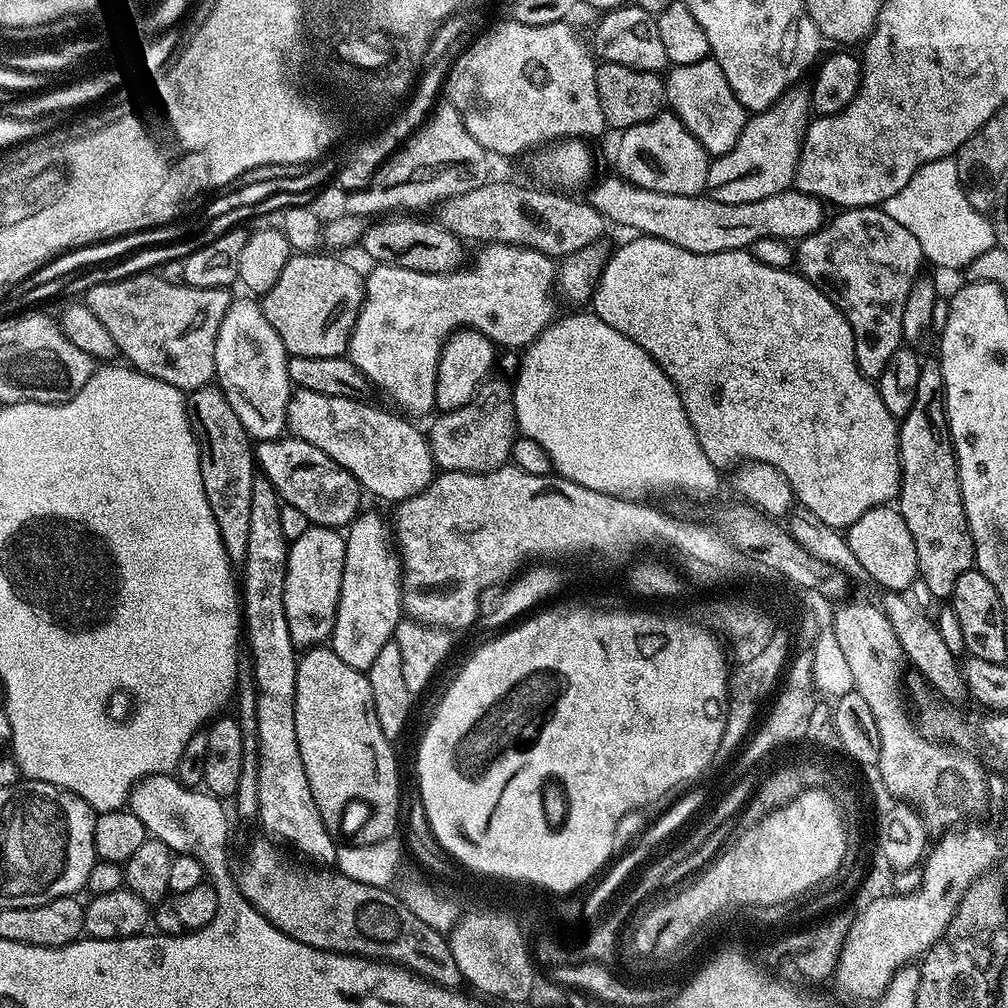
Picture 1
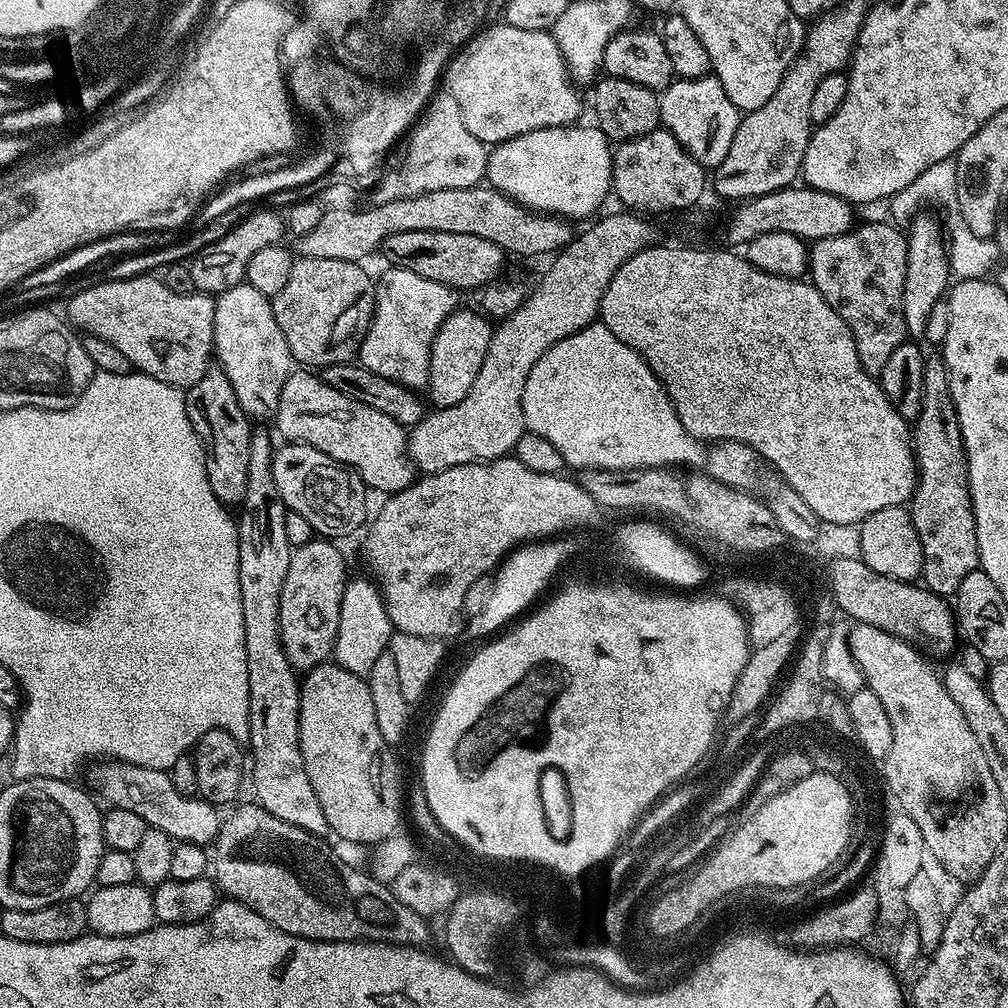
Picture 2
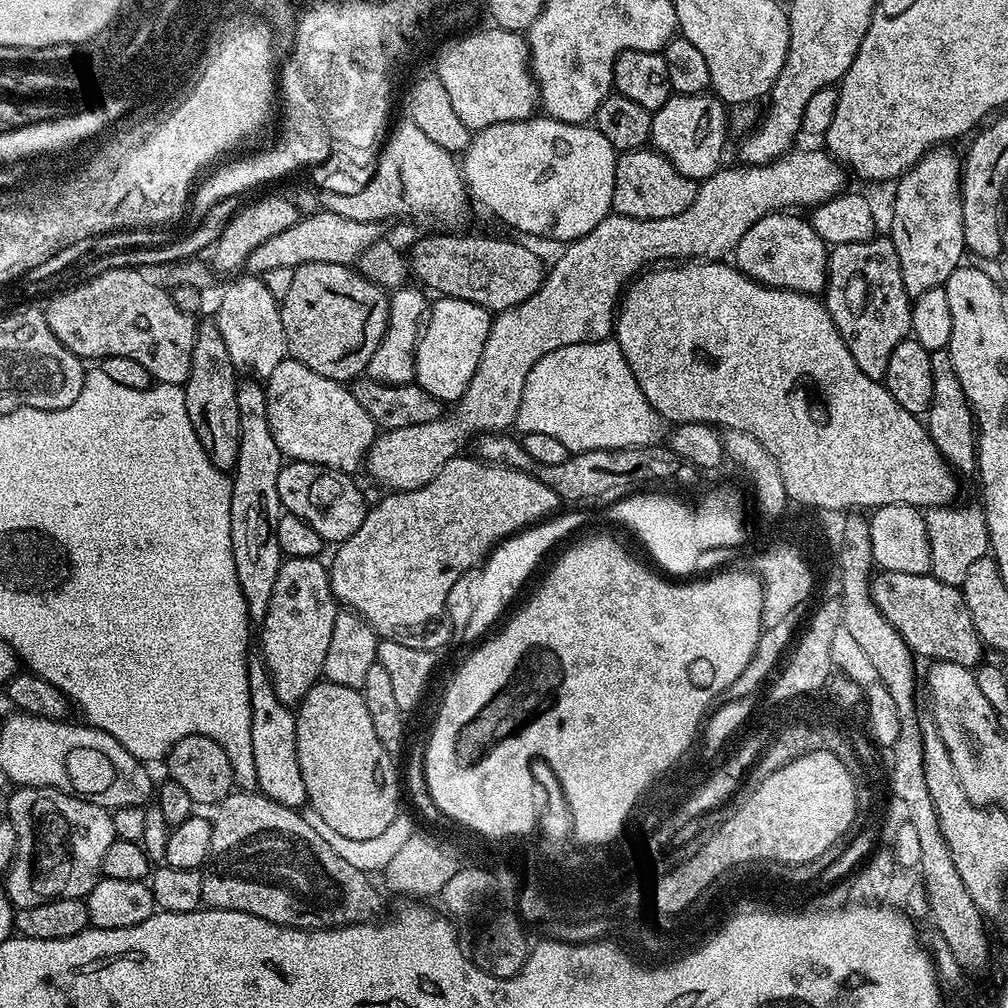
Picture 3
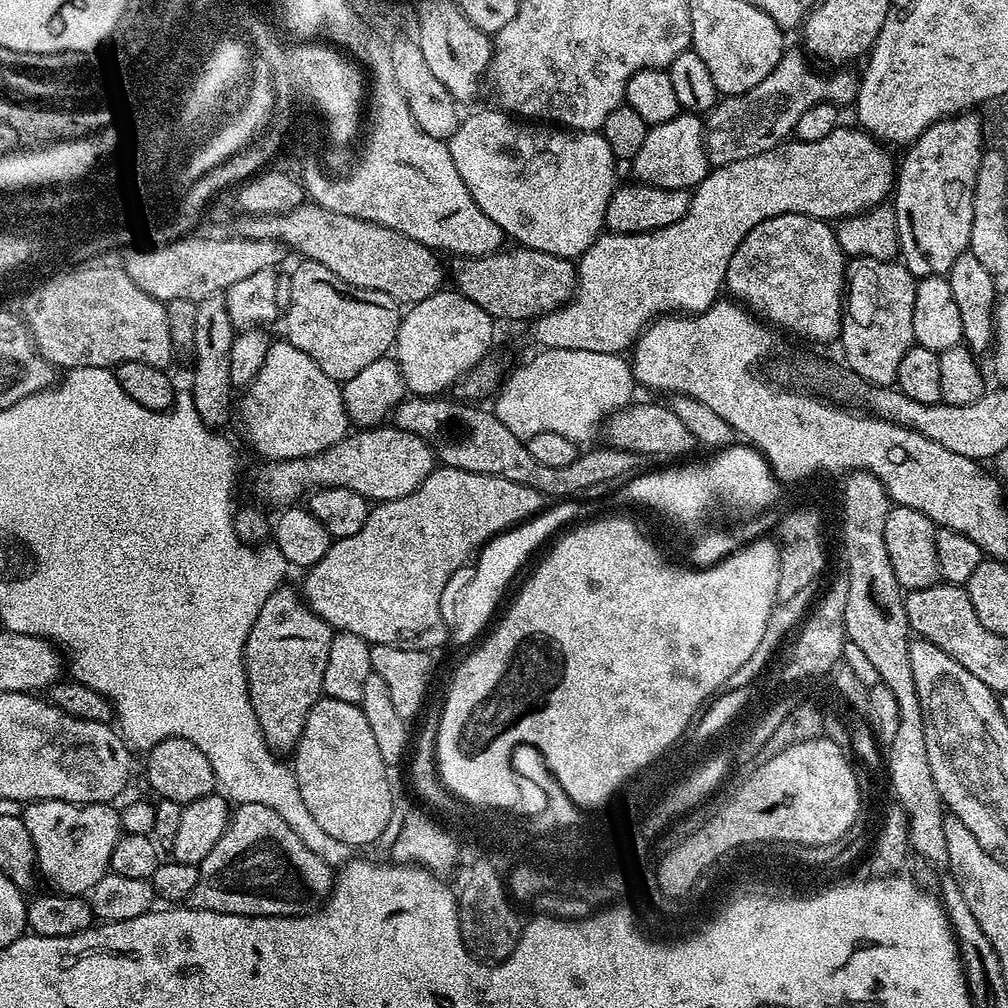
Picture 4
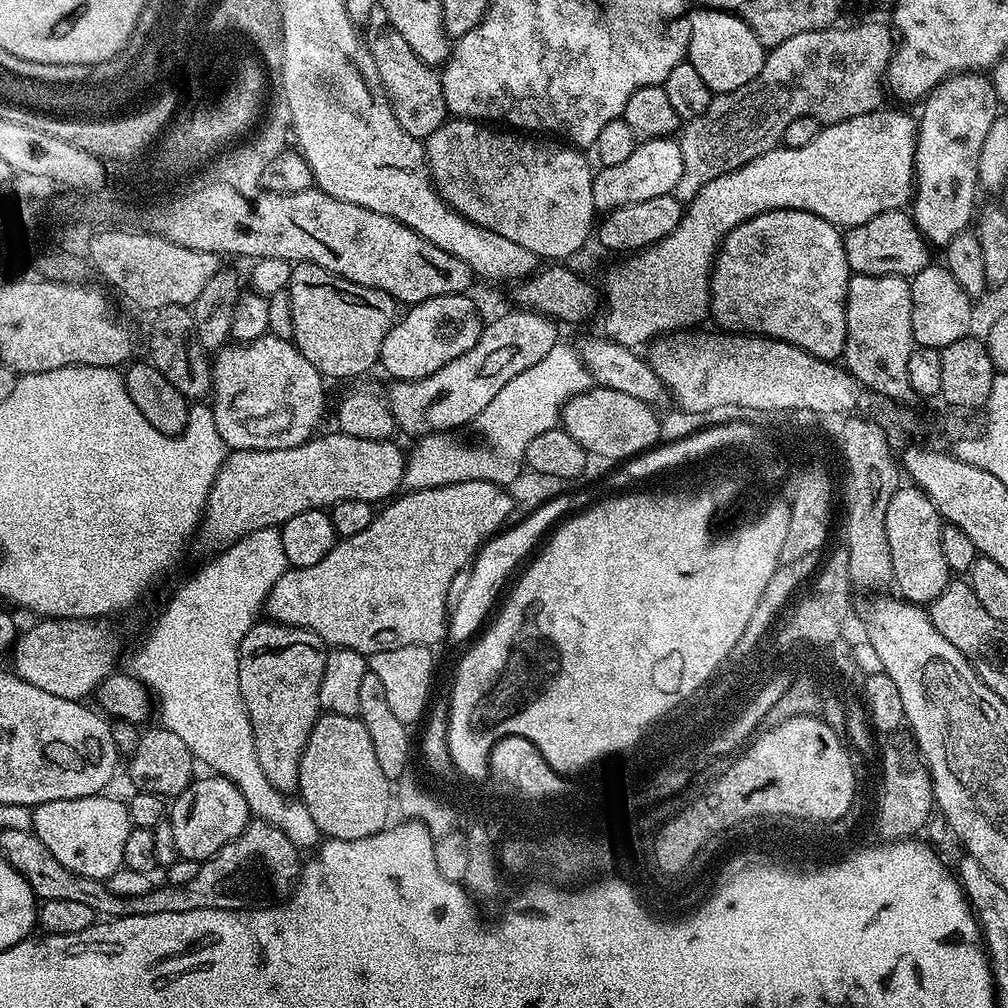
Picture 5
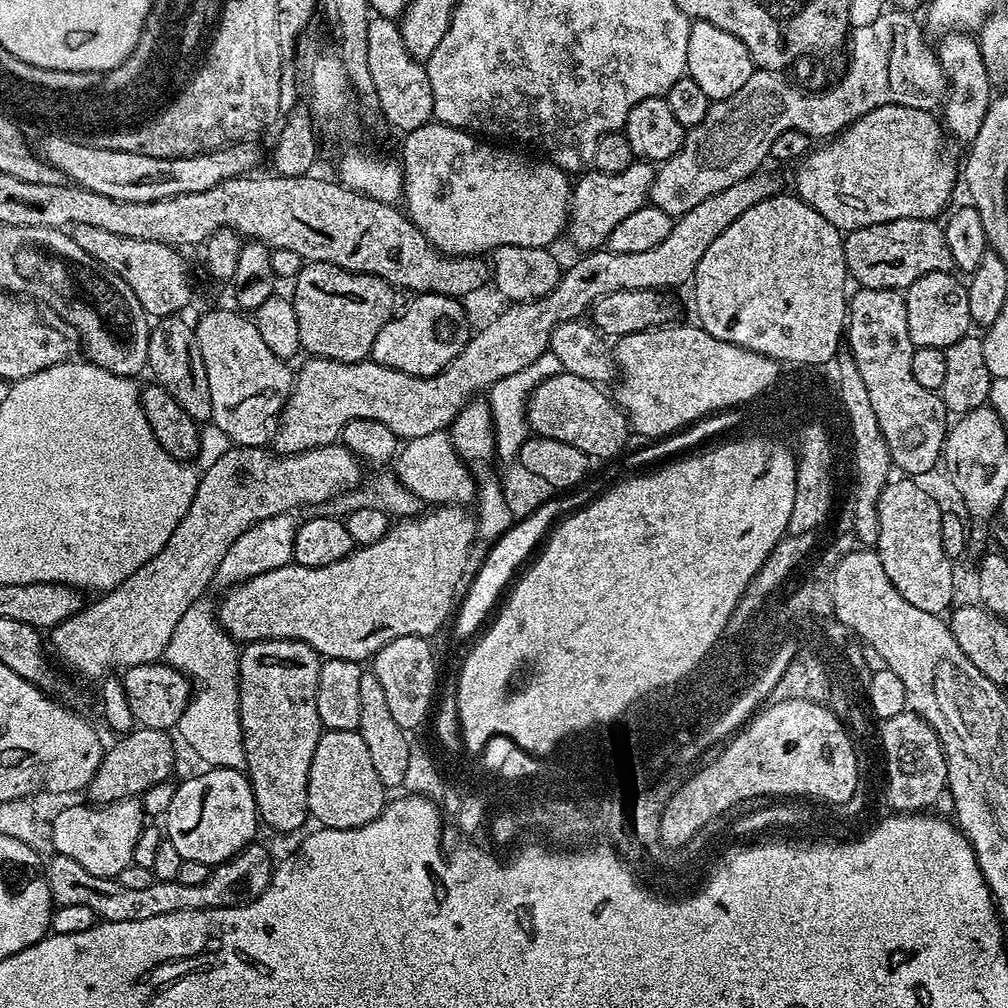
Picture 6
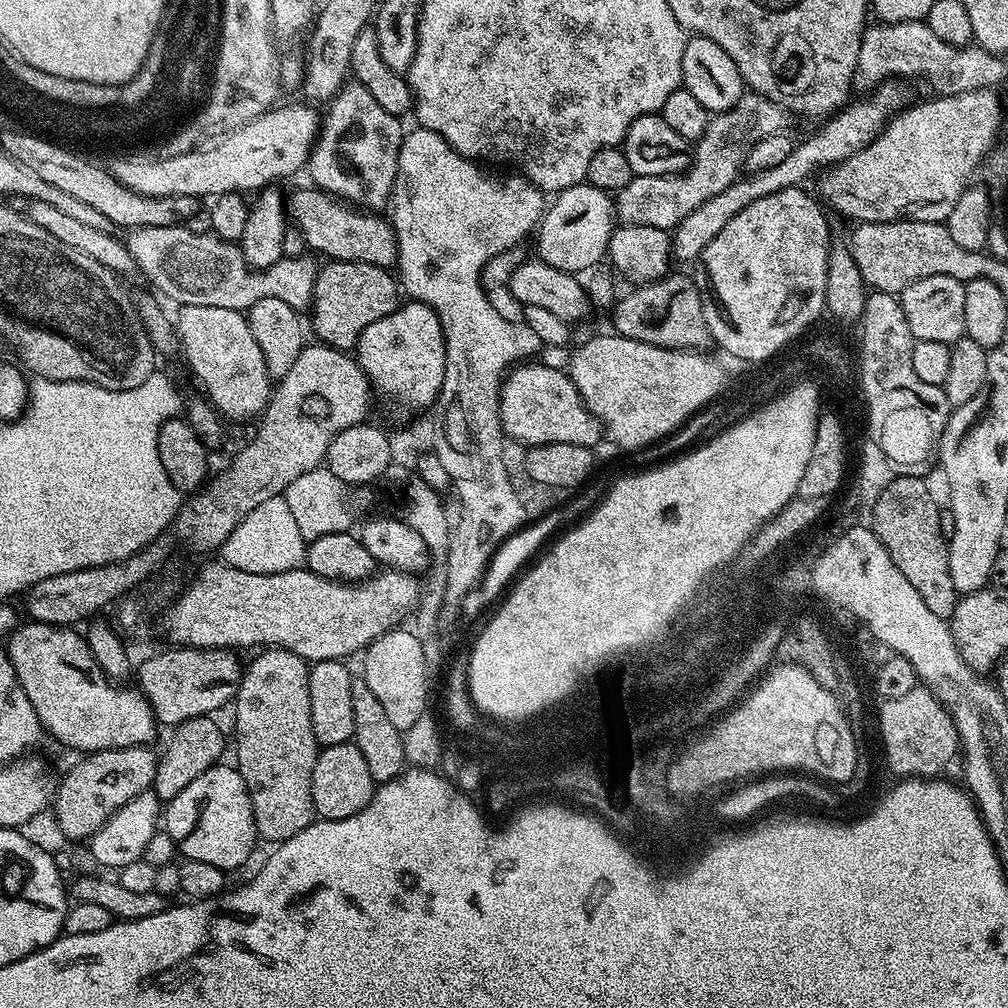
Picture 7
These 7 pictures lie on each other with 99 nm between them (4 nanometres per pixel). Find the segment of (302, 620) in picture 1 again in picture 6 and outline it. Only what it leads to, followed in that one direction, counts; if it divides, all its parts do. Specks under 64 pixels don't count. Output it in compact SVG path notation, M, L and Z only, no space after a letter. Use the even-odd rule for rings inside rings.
M254 640L245 643L240 653L240 725L246 750L244 768L254 790L259 823L276 832L296 832L310 820L310 762L322 731L316 701L321 663L322 658L313 648L297 640Z

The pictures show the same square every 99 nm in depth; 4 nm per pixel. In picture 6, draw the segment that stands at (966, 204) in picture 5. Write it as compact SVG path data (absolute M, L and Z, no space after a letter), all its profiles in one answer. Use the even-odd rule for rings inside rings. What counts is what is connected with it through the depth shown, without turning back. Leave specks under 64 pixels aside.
M957 30L943 33L939 40L940 48L938 44L935 53L940 59L945 81L950 85L942 105L942 124L951 139L953 136L954 139L961 140L964 146L968 146L982 126L982 120L994 97L994 85L988 80L980 42L975 35Z

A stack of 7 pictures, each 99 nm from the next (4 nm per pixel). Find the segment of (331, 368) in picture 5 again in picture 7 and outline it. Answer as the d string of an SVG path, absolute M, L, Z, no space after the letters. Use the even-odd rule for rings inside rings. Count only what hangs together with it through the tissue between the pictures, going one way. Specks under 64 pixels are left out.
M333 260L325 265L316 273L310 305L315 339L331 348L355 349L356 337L370 326L370 322L378 322L378 318L386 318L386 314L400 307L402 289L397 277L387 268L353 260Z

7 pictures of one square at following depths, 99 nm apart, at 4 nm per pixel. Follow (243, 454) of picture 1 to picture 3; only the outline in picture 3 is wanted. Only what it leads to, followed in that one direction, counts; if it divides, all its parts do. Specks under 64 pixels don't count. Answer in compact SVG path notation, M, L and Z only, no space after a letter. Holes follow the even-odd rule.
M201 319L196 326L190 374L182 386L186 398L186 414L190 414L190 422L214 466L225 470L235 469L238 458L237 383L237 366L231 360L215 319Z

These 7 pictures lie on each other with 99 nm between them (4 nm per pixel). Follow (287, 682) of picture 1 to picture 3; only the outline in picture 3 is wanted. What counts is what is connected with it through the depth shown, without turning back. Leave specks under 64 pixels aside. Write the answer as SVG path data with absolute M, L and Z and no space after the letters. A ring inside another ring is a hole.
M252 378L246 379L250 380L241 379L236 385L238 458L231 477L230 538L238 586L248 607L248 619L260 622L270 606L270 594L274 594L274 582L282 563L282 553L278 546L278 522L282 515L282 505L278 498L278 474L286 463L286 457L278 450L278 442L274 442L274 434L270 432L265 385ZM263 659L248 661L248 685L250 686L250 742L254 746L254 770L256 788L287 808L303 809L309 803L306 782L302 778L302 766L298 766L298 742L296 741L296 714L274 694L272 679Z

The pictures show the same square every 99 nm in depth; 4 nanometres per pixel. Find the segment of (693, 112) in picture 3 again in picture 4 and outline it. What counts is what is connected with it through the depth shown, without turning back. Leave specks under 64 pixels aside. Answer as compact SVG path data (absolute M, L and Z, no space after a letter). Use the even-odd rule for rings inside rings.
M681 111L670 122L653 124L649 127L642 150L630 161L630 168L641 184L653 184L659 188L678 190L696 189L710 171L708 155L704 150L704 120L699 115Z

